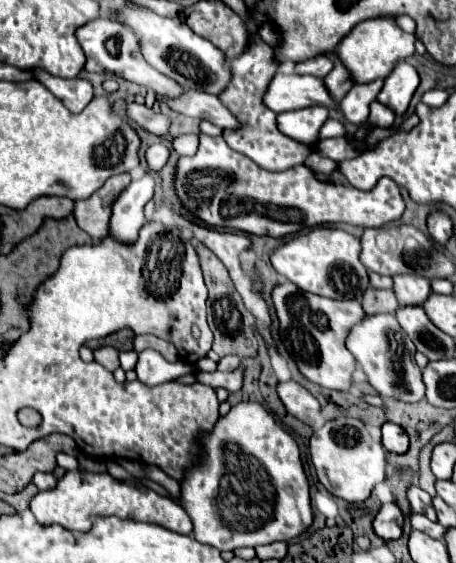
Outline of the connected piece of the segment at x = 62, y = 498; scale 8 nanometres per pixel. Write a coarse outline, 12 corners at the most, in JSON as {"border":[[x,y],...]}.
{"border":[[68,471],[30,509],[74,533],[96,517],[156,523],[190,535],[168,497],[108,473]]}

